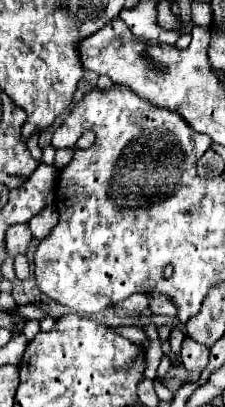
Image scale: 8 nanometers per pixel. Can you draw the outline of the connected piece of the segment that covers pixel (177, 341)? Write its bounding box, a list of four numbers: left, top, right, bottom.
[169,328,185,356]

